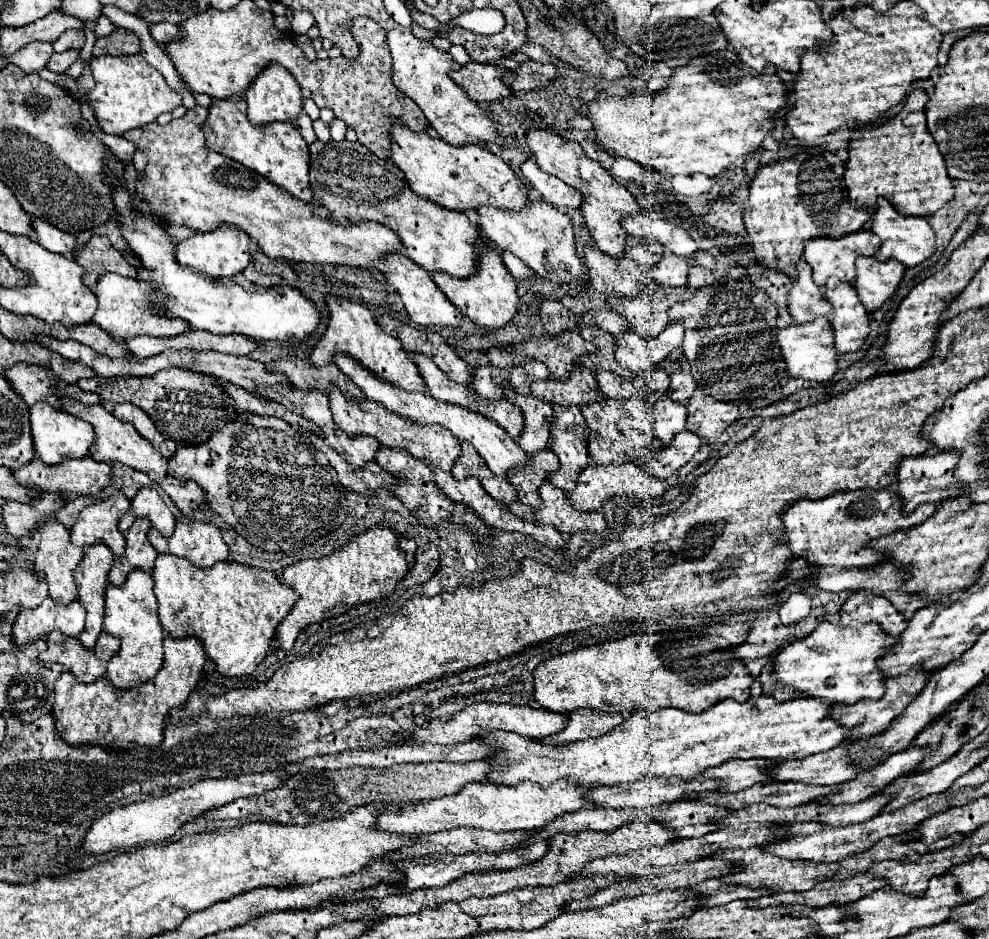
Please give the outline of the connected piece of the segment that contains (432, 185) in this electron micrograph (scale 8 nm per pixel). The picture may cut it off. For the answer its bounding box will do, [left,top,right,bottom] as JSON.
[391,122,529,212]

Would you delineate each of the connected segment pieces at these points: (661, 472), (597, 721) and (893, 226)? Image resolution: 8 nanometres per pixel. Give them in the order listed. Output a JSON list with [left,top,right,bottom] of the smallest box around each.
[[645,432,703,486],[539,708,629,746],[871,198,937,268]]

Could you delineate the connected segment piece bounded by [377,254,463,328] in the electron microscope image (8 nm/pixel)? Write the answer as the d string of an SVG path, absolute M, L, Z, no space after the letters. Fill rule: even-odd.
M389 254L389 258L385 258L385 262L377 264L377 268L385 274L387 282L399 292L399 296L405 304L405 310L415 324L439 326L439 328L459 328L461 326L463 314L445 298L445 294L441 294L441 290L435 286L431 274L425 268L417 266L403 254Z

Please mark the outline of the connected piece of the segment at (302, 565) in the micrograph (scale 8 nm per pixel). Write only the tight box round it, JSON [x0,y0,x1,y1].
[277,524,407,650]

